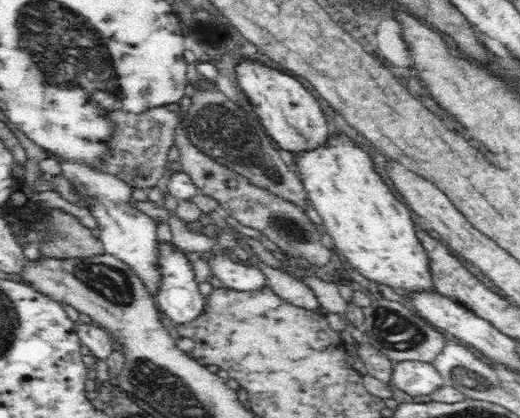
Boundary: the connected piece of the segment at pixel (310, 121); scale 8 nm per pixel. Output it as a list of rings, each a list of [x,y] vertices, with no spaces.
[[[240,64],[236,68],[236,78],[240,82],[240,88],[246,92],[250,100],[250,108],[258,114],[262,126],[272,136],[272,140],[280,146],[280,150],[300,154],[312,148],[320,148],[326,144],[328,138],[328,122],[316,102],[314,96],[310,96],[300,82],[294,78],[274,72],[260,64]]]

